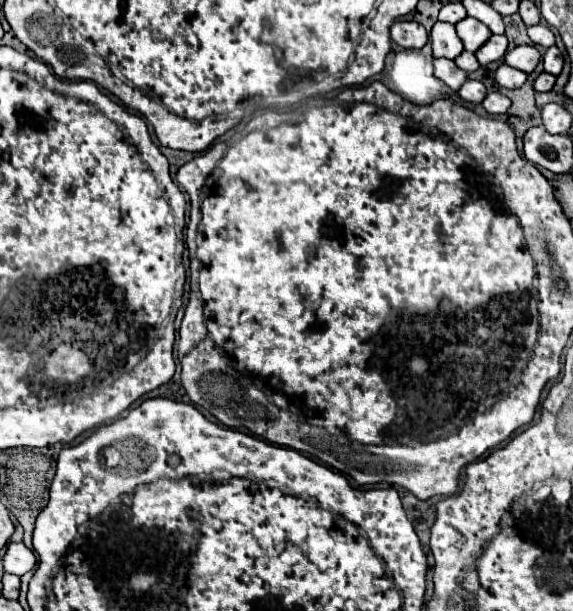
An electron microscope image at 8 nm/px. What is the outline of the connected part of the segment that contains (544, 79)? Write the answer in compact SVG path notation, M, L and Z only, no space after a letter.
M542 72L542 74L536 78L536 82L534 82L534 90L536 90L536 92L550 92L552 86L554 86L554 82L556 82L556 76L552 76L552 74L548 74L548 72Z

